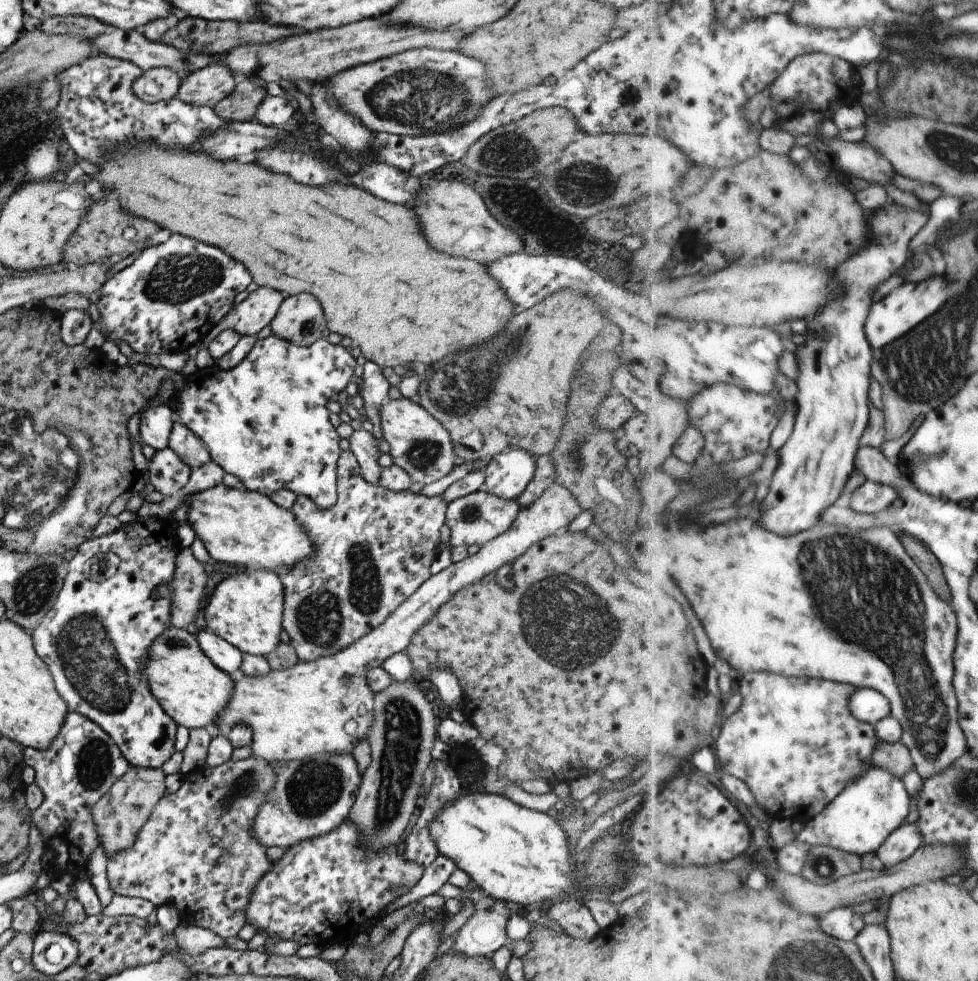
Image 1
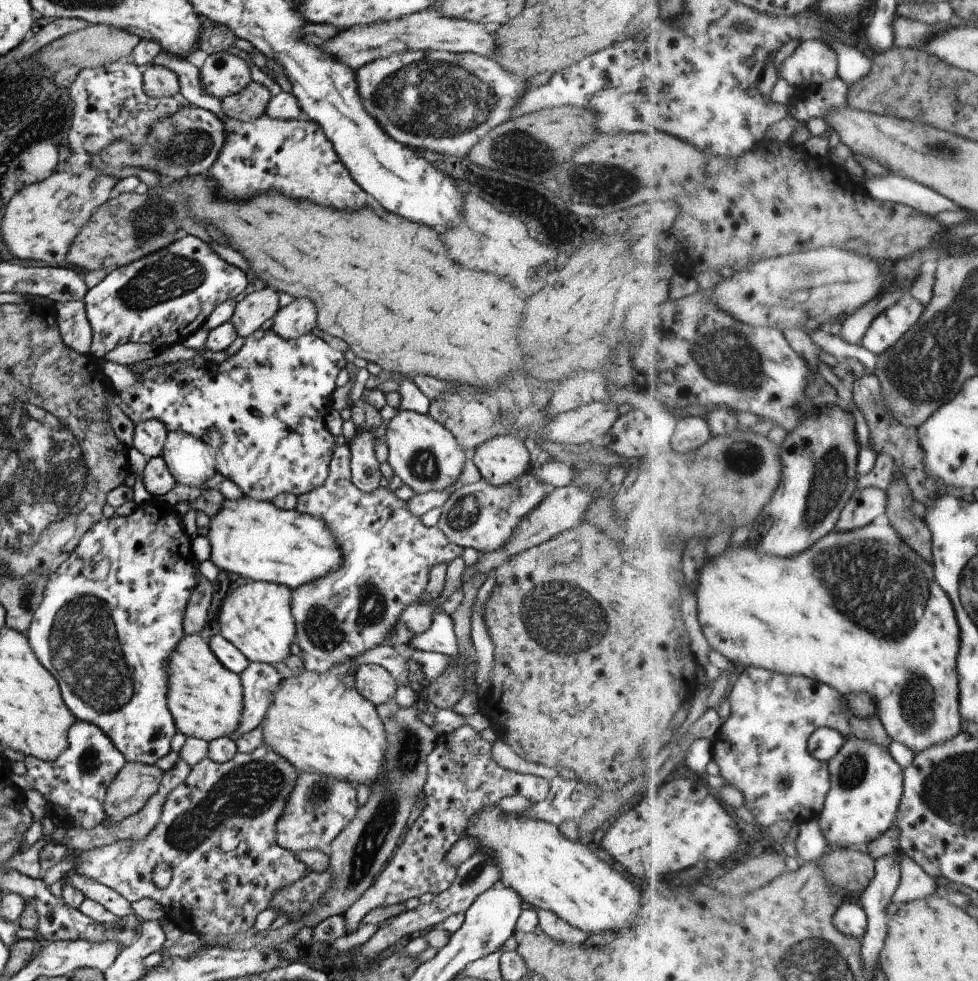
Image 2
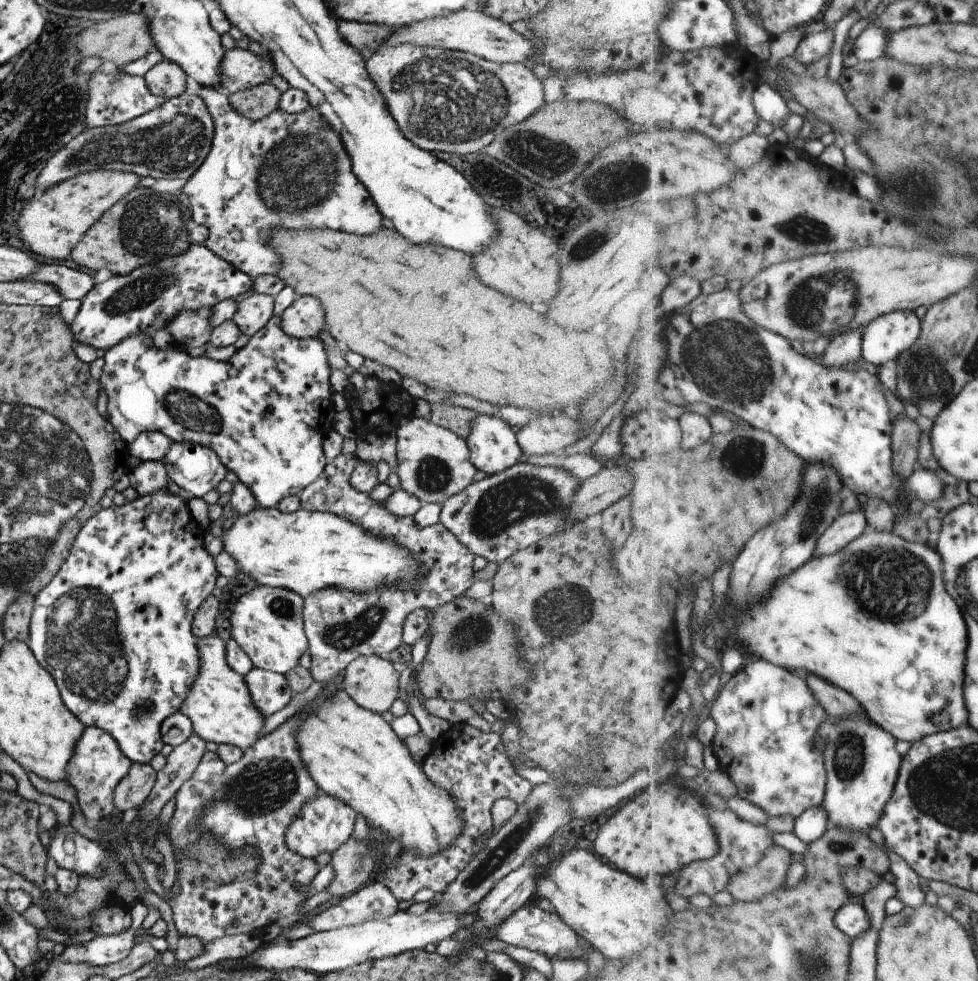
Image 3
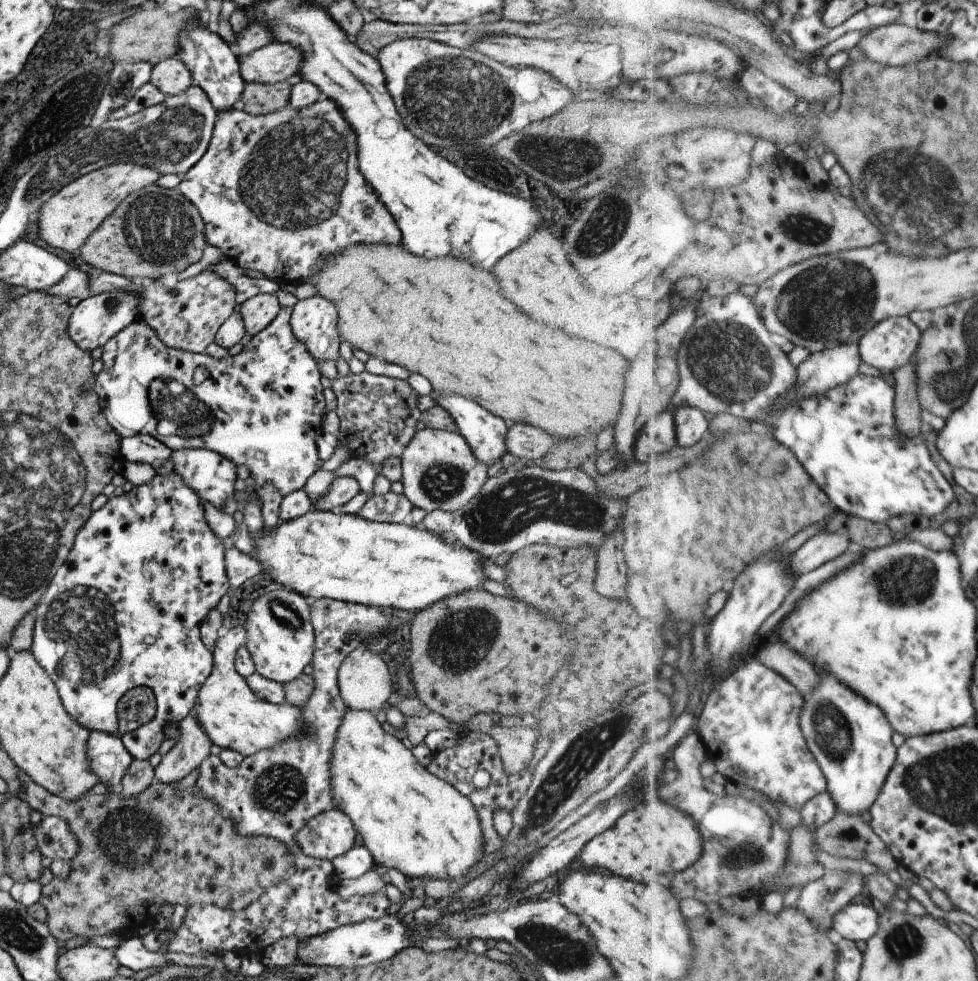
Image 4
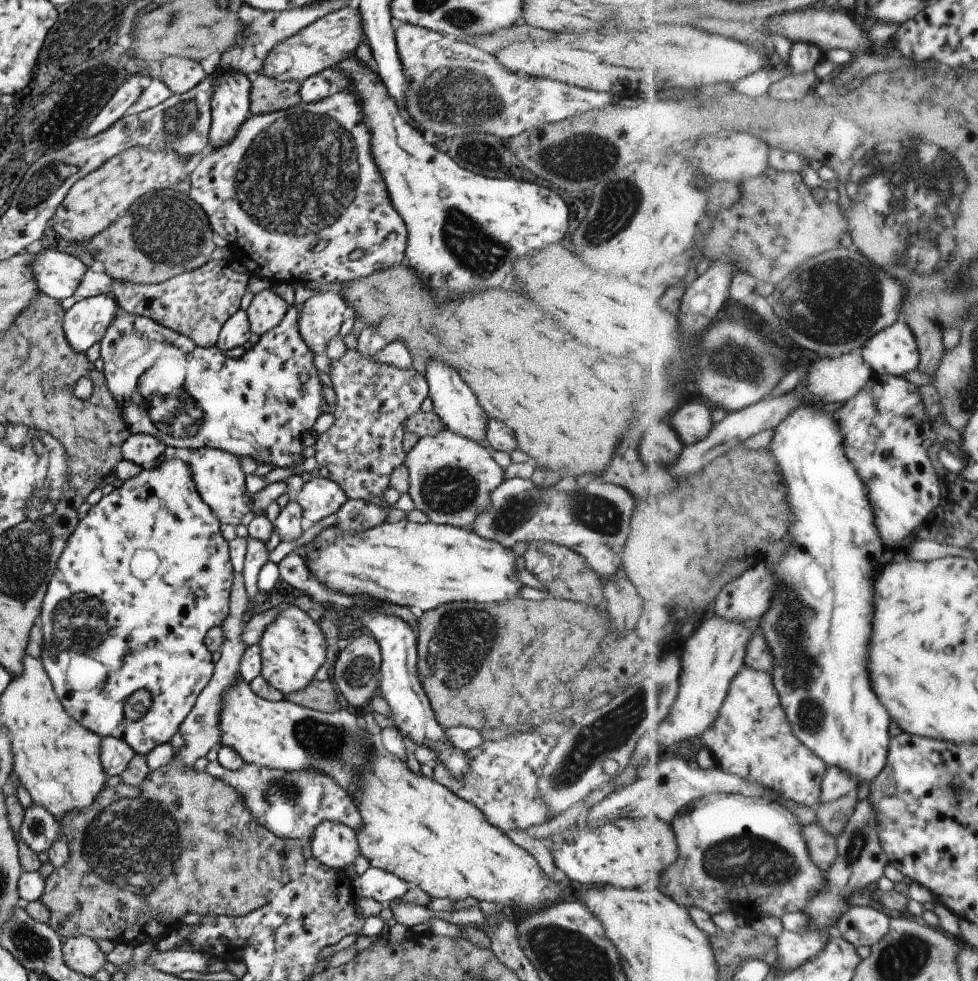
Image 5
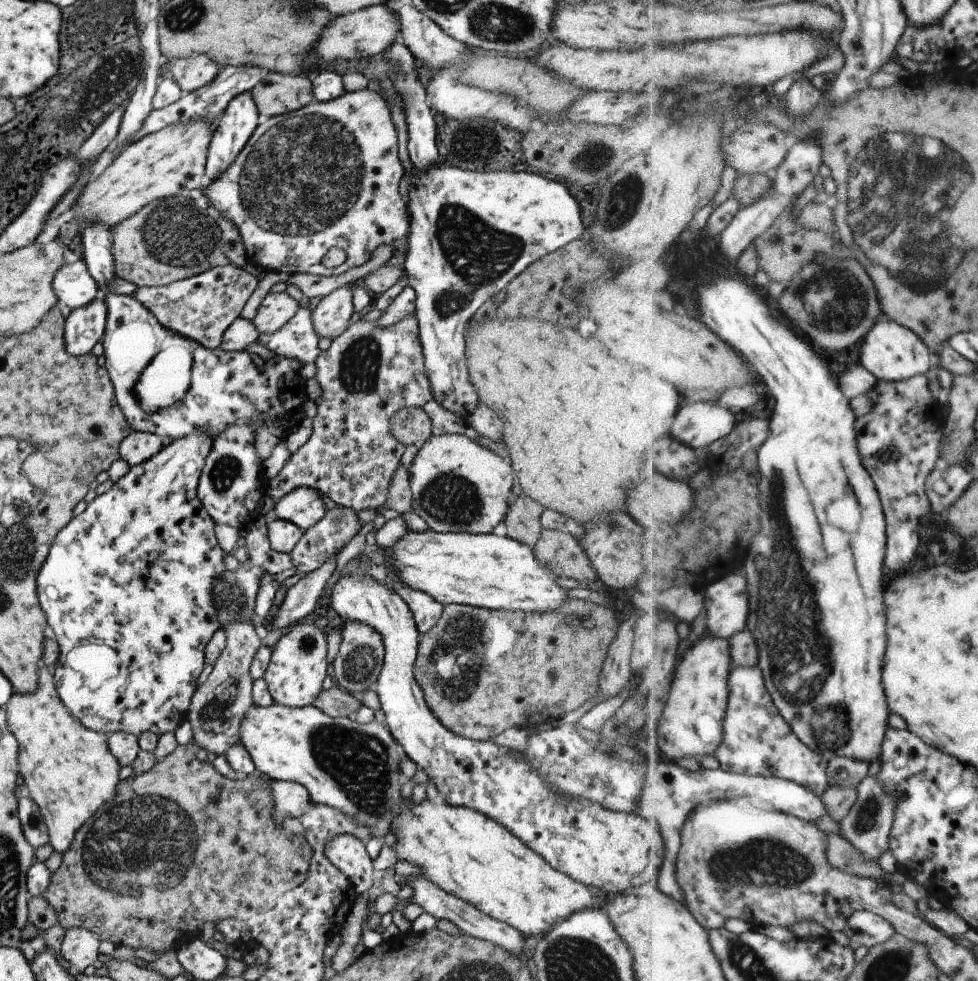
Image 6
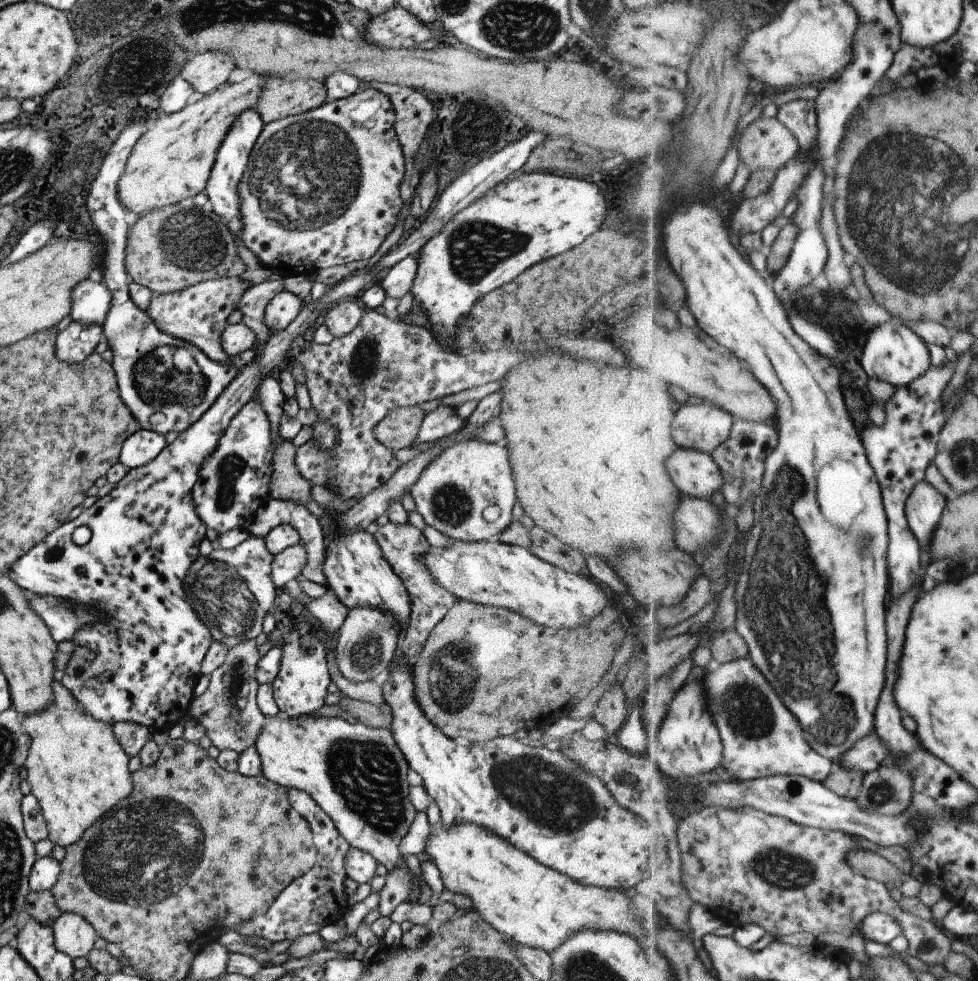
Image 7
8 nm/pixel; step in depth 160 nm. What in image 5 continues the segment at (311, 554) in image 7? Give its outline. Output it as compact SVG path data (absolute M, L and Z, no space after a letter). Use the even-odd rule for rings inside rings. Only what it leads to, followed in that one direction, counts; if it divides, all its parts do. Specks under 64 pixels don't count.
M313 477L303 484L295 496L302 508L302 517L311 524L333 514L347 500L343 489L336 482L323 477Z

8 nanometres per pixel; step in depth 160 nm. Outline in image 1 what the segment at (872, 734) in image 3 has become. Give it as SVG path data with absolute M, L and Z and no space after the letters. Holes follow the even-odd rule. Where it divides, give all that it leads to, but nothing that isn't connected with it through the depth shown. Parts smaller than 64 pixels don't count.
M872 765L845 786L843 793L814 822L805 824L798 834L798 841L811 846L831 846L858 856L877 855L886 839L901 828L912 809L909 792L901 778Z

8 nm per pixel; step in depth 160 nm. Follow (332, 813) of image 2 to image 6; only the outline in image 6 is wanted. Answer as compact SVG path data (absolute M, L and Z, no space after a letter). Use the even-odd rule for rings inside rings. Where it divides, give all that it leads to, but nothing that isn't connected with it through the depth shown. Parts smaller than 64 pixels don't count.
M347 833L338 834L324 844L324 854L347 878L357 895L372 888L372 860L365 851L364 840Z

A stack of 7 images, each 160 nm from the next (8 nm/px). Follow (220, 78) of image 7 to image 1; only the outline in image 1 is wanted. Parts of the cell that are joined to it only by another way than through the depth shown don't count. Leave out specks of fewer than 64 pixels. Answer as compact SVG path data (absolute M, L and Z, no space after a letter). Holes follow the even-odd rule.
M153 67L143 71L132 84L136 98L145 103L167 101L177 95L181 80L169 68Z

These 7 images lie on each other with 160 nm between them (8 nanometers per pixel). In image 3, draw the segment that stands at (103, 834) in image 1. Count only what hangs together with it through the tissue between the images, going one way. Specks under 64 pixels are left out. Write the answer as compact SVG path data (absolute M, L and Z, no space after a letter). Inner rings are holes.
M131 763L127 774L114 786L112 792L112 805L119 813L131 808L138 808L150 793L156 771L151 765Z

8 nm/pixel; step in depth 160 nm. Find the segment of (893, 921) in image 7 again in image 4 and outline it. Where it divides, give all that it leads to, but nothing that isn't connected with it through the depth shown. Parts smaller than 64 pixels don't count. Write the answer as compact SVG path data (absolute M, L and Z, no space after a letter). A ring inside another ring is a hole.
M850 904L839 910L832 928L841 937L855 942L869 941L878 933L881 916L867 904Z

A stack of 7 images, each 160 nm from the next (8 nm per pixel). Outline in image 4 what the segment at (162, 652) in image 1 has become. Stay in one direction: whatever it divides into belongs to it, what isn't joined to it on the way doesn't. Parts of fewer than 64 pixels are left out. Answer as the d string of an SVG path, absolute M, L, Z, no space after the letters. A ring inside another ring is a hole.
M236 626L229 628L224 636L219 637L212 652L212 665L208 677L197 691L197 696L190 714L193 714L207 735L211 744L221 749L231 749L242 757L253 754L261 749L270 749L278 742L286 741L299 731L304 732L301 710L298 707L283 702L280 705L258 699L249 690L242 676L237 674L234 663L235 651L244 644L246 632Z

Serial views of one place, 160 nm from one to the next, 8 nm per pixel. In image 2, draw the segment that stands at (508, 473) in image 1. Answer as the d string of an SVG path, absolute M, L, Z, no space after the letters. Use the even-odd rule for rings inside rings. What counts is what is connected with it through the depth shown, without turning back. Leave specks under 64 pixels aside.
M513 434L481 442L468 456L485 482L502 486L531 469L529 446Z

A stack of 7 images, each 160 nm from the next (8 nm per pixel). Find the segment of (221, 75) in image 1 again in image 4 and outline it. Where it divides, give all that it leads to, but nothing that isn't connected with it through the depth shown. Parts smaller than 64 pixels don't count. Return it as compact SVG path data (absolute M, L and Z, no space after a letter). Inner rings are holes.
M269 42L236 59L244 83L272 85L296 74L302 52L287 43Z

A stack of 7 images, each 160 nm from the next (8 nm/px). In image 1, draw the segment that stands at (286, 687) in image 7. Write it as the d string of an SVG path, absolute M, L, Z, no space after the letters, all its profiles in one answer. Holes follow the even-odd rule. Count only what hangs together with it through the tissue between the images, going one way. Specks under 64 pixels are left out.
M255 570L223 578L207 600L203 614L206 630L231 644L241 654L267 656L280 643L283 588L273 572Z

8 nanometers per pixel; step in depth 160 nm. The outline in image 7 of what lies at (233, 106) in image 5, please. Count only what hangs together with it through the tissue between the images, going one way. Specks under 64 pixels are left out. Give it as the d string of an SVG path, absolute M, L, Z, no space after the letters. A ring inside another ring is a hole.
M255 107L244 110L234 121L230 124L229 130L223 136L222 143L218 146L215 158L206 179L205 194L212 204L212 211L223 218L228 224L230 233L235 236L242 235L242 219L238 206L240 205L240 198L237 194L236 186L243 176L247 161L256 138L262 129L263 122L259 118Z

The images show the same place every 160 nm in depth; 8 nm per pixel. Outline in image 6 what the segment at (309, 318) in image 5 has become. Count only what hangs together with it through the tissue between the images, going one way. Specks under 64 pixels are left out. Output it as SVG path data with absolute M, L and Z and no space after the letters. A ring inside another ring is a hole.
M349 287L335 289L320 298L310 317L318 338L334 339L339 336L356 317L351 310Z

